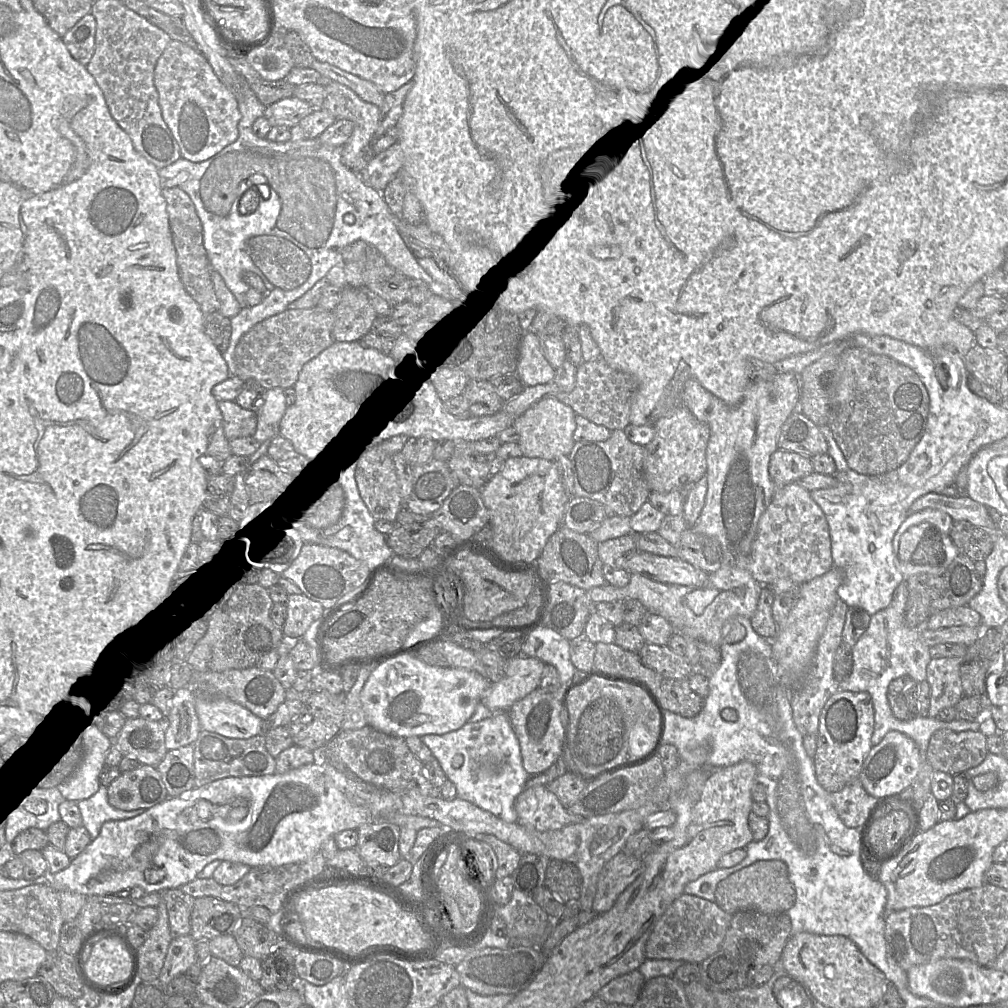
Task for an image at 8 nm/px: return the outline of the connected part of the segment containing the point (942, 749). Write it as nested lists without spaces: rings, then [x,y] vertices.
[[[939,729],[930,738],[925,760],[934,771],[963,774],[981,764],[988,754],[987,736],[978,731]]]

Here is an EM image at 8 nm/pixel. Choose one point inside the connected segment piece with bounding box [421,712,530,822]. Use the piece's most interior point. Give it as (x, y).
(491, 776)

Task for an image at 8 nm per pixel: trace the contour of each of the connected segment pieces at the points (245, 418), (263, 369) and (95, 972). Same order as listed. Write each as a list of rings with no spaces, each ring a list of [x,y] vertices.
[[[217,401],[222,414],[222,426],[227,440],[253,436],[257,413],[240,407],[235,401]]]
[[[318,306],[309,309],[286,309],[267,318],[254,325],[240,338],[234,352],[236,371],[233,375],[244,382],[257,382],[266,390],[275,387],[291,388],[296,383],[302,367],[336,342],[332,336],[333,326],[334,316],[332,311],[321,309]]]
[[[107,938],[96,943],[85,969],[93,981],[103,985],[116,985],[133,976],[134,961],[120,941]]]

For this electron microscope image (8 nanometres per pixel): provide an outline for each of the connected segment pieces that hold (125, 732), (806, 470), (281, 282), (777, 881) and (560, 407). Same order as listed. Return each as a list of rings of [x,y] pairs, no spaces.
[[[141,717],[127,720],[114,745],[124,757],[132,757],[141,765],[156,767],[168,752],[165,734],[169,727],[167,717],[149,721]]]
[[[779,448],[770,458],[769,475],[776,488],[796,483],[813,472],[811,459],[795,452]]]
[[[278,235],[253,236],[246,241],[246,252],[275,288],[293,290],[311,273],[307,254]]]
[[[759,860],[721,880],[715,890],[715,903],[732,916],[739,911],[784,914],[795,903],[796,891],[788,878],[788,866],[782,860]]]
[[[545,397],[535,403],[524,414],[516,418],[512,425],[519,434],[518,444],[522,455],[529,458],[543,458],[551,461],[555,461],[562,455],[568,455],[575,443],[573,440],[573,433],[576,428],[575,415],[576,413],[569,405],[559,401],[555,397]]]

